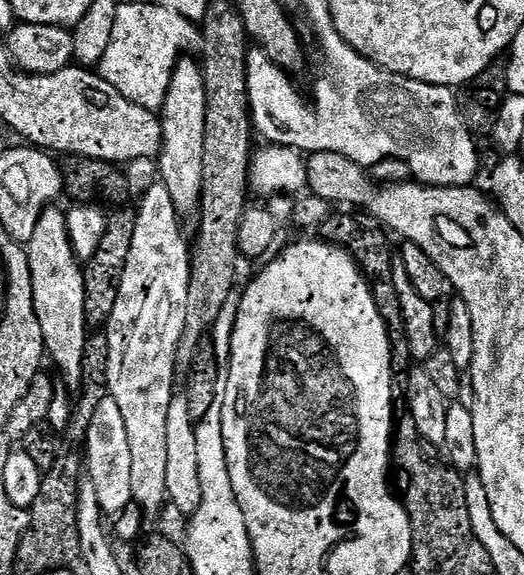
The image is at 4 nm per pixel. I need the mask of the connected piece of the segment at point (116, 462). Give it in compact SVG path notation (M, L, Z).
M107 396L100 400L96 416L92 416L89 426L84 431L86 450L84 458L88 463L88 480L96 484L96 500L100 500L103 515L117 516L126 506L134 502L132 496L132 452L128 448L128 428L124 428L124 416L120 404Z

